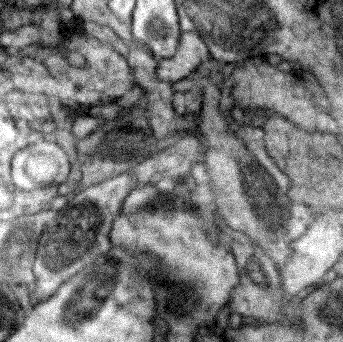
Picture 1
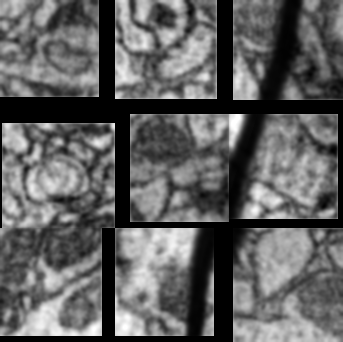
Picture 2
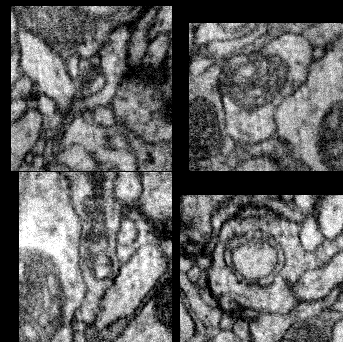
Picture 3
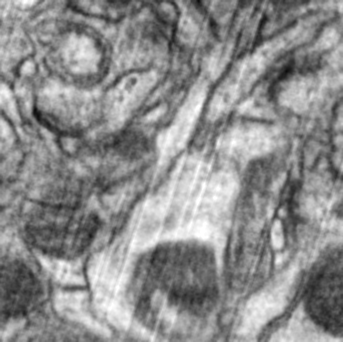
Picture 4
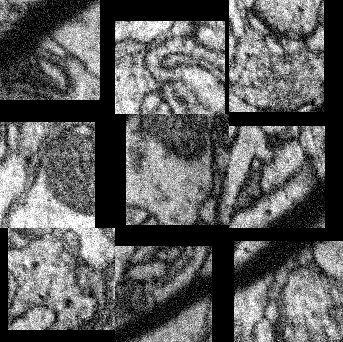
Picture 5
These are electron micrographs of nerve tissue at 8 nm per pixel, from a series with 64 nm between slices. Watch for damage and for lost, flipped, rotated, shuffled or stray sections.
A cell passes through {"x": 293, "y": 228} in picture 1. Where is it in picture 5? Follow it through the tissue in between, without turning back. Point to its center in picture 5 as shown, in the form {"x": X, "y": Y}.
{"x": 264, "y": 334}

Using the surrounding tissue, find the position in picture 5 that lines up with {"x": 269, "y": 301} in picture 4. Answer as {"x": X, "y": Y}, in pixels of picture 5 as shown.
{"x": 8, "y": 175}

